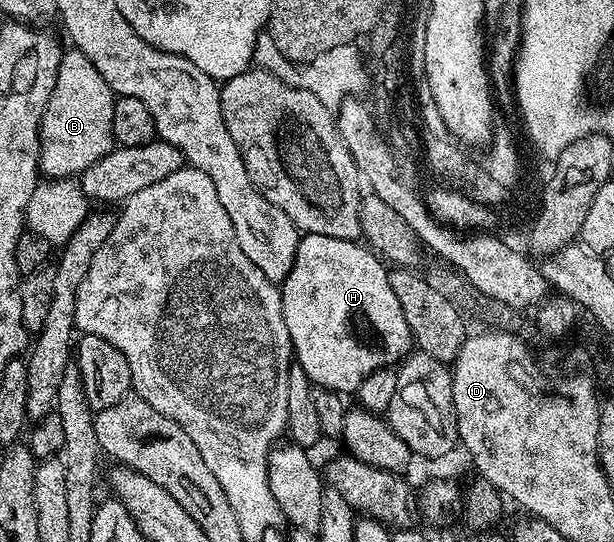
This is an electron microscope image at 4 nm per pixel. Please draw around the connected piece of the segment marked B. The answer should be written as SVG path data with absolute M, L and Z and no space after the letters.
M70 51L62 53L57 82L39 127L39 171L47 178L78 177L116 147L113 106L117 97L85 54Z

